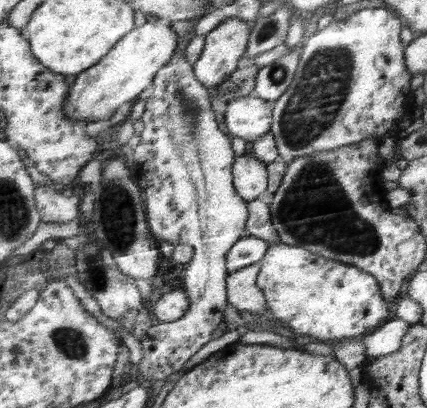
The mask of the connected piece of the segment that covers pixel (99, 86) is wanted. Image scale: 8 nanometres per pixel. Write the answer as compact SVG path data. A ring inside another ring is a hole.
M163 18L147 21L145 25L133 28L127 37L122 38L123 41L119 40L119 45L114 45L105 60L77 75L65 107L66 116L73 121L111 119L115 109L135 99L141 91L145 91L151 85L151 81L154 81L153 75L172 59L179 39L177 33L171 27L167 27L167 19Z

